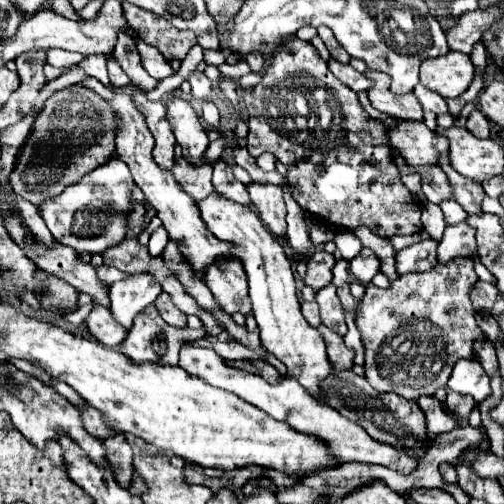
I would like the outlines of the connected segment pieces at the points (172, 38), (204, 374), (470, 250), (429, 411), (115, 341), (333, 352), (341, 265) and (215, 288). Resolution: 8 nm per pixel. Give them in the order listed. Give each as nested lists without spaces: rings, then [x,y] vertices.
[[[123,3],[123,15],[127,15],[127,23],[141,33],[139,37],[147,45],[157,47],[167,61],[185,59],[187,51],[195,45],[195,35],[191,35],[191,31],[173,29],[165,19],[151,15],[133,3]]]
[[[183,343],[183,347],[179,349],[179,367],[183,367],[191,377],[197,377],[197,379],[203,379],[205,383],[213,385],[213,387],[219,387],[219,389],[225,389],[225,391],[231,391],[235,395],[239,395],[243,401],[259,407],[261,411],[265,411],[267,415],[275,417],[275,419],[281,419],[281,421],[287,421],[291,427],[295,427],[297,431],[303,431],[303,433],[311,433],[311,435],[317,435],[325,441],[329,441],[331,445],[331,453],[335,457],[339,457],[341,463],[351,463],[351,461],[359,461],[359,463],[385,465],[389,469],[395,469],[399,473],[411,473],[415,467],[417,467],[417,461],[407,457],[405,453],[399,453],[395,451],[391,445],[387,443],[379,443],[375,439],[371,439],[365,429],[361,429],[357,423],[351,423],[349,419],[345,419],[343,415],[339,415],[335,409],[327,407],[327,405],[321,405],[317,403],[299,383],[297,379],[291,379],[287,377],[285,381],[281,381],[279,385],[269,385],[265,383],[259,375],[255,373],[249,373],[249,371],[243,371],[243,369],[237,369],[237,367],[231,367],[227,365],[213,349],[203,349],[199,345],[193,345],[193,343]]]
[[[457,223],[449,225],[443,233],[443,239],[439,241],[437,247],[437,261],[439,263],[449,263],[455,257],[473,257],[477,253],[477,243],[475,243],[475,231],[467,227],[467,223]]]
[[[425,395],[423,399],[417,399],[421,411],[425,413],[427,419],[427,429],[431,435],[439,435],[445,431],[455,429],[459,423],[455,417],[449,417],[449,413],[445,413],[443,405],[437,401],[437,397],[433,395]]]
[[[95,305],[85,321],[87,321],[89,333],[107,347],[117,347],[127,337],[127,329],[123,325],[115,323],[115,319],[107,307]]]
[[[319,325],[317,327],[325,345],[327,345],[327,357],[329,357],[329,363],[333,365],[335,371],[343,371],[343,369],[351,369],[353,367],[353,357],[355,357],[355,351],[349,349],[345,343],[343,343],[343,337],[341,335],[335,335],[335,331],[329,331],[329,327],[323,327]]]
[[[340,259],[336,262],[333,268],[333,279],[332,283],[338,288],[348,283],[349,279],[349,262]]]
[[[237,257],[215,261],[205,273],[205,283],[221,309],[229,315],[251,315],[251,299],[247,289],[247,275]]]

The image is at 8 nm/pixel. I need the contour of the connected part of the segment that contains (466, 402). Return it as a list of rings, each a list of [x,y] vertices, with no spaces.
[[[447,391],[447,401],[445,401],[447,411],[451,411],[451,415],[455,415],[459,421],[467,421],[471,409],[475,407],[475,401],[471,397],[465,395],[457,395],[453,391]]]

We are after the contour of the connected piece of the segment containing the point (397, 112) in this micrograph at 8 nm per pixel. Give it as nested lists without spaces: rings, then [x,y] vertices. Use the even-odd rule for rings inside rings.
[[[367,69],[365,75],[375,81],[375,85],[367,91],[369,101],[375,109],[379,109],[381,113],[387,113],[391,117],[399,117],[399,119],[411,119],[411,121],[423,119],[423,109],[413,93],[405,93],[405,95],[391,93],[389,75],[383,75],[379,71]]]

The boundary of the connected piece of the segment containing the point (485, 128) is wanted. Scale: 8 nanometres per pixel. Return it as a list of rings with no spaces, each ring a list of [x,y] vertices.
[[[473,111],[467,119],[467,125],[465,125],[475,137],[489,137],[491,133],[491,125],[489,125],[489,119],[481,113],[481,111]]]

